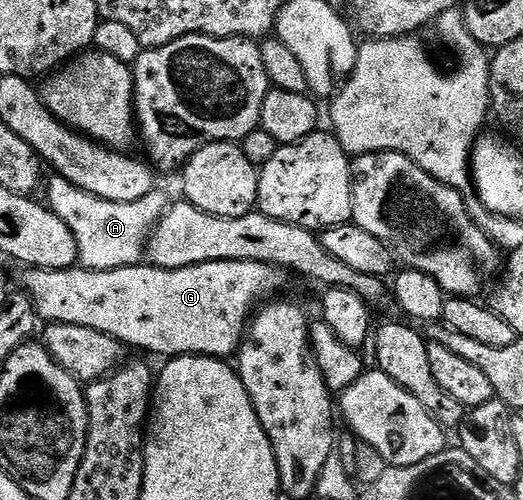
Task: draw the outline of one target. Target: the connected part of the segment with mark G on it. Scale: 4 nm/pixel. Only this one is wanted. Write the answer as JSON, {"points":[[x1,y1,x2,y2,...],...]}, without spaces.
{"points":[[211,261,170,271,152,265,110,271,92,271,74,265,58,271,25,269,22,272,24,294,29,296,33,306,37,308,38,316,46,324,66,323,83,325,86,329,99,329,99,333,117,339,126,348,138,347,153,355,212,355,214,359,225,359,236,352,255,308,266,297,274,296,271,294,279,290,287,279,286,272,281,268,255,261]]}

